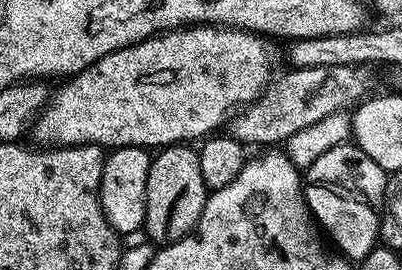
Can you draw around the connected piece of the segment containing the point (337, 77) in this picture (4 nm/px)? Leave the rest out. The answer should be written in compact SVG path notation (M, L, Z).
M331 65L330 67L289 69L282 79L281 76L276 78L266 88L264 95L244 108L232 120L234 123L231 134L233 138L246 145L284 144L286 139L299 133L299 129L307 129L307 125L315 125L315 121L323 121L323 117L331 117L331 113L336 111L348 112L354 105L362 102L370 94L369 86L377 79L373 71L376 70L369 65L360 67Z

